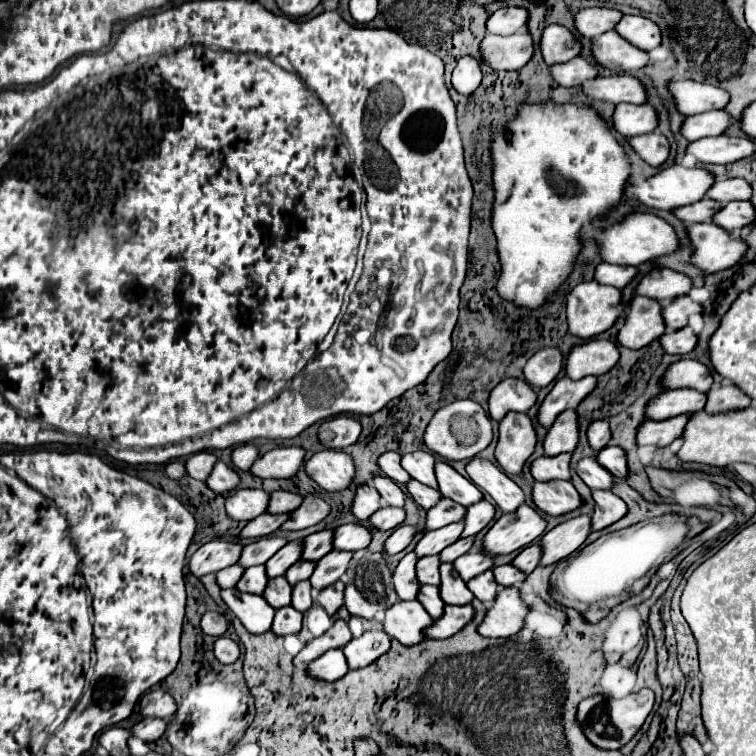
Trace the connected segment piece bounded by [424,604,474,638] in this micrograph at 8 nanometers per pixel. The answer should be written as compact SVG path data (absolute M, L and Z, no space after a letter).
M444 606L444 614L434 620L432 628L424 632L426 638L450 638L458 630L462 630L474 616L472 606Z

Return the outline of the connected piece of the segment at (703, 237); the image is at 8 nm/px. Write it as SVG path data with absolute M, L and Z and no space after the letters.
M712 222L688 224L686 234L692 244L690 260L704 272L718 272L740 262L746 252L742 240L730 240L728 232Z

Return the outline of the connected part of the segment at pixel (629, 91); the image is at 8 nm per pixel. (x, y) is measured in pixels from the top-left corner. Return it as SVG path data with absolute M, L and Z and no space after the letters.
M628 74L596 76L582 84L582 92L590 100L606 100L612 104L620 104L620 102L644 104L644 100L646 100L642 82Z

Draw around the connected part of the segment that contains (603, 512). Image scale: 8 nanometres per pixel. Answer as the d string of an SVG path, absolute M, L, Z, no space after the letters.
M592 490L592 498L596 502L594 512L592 512L592 530L602 530L618 522L628 510L624 500L612 494L610 490Z

